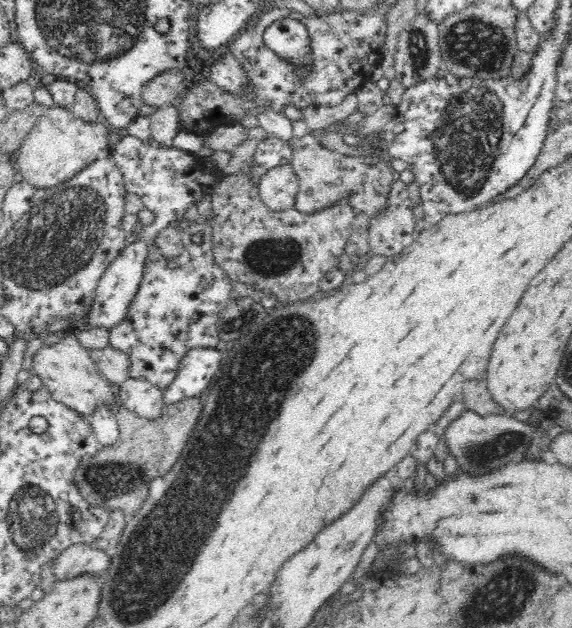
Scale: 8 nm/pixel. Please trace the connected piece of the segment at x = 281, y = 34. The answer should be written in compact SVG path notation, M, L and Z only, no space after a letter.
M281 18L272 23L263 34L265 46L279 57L297 65L297 69L310 70L310 38L300 22Z

